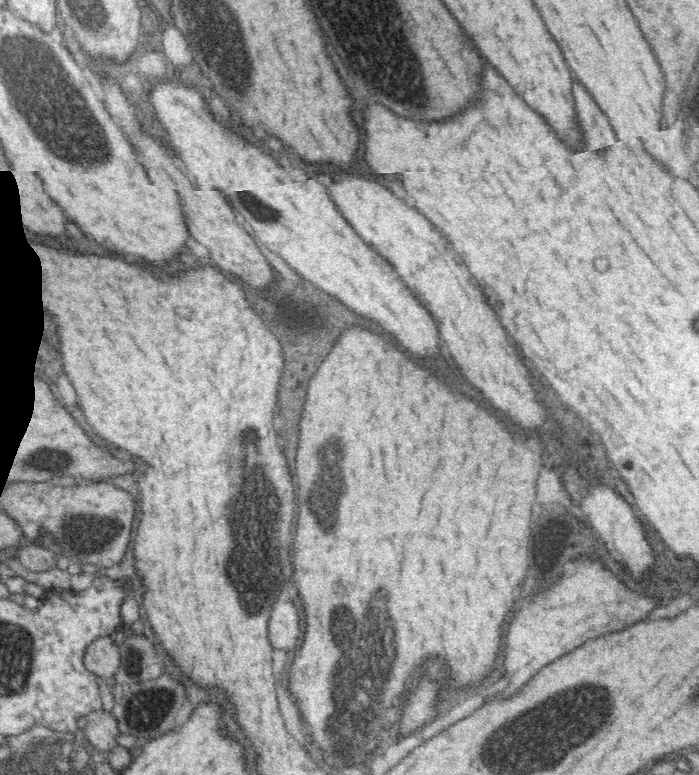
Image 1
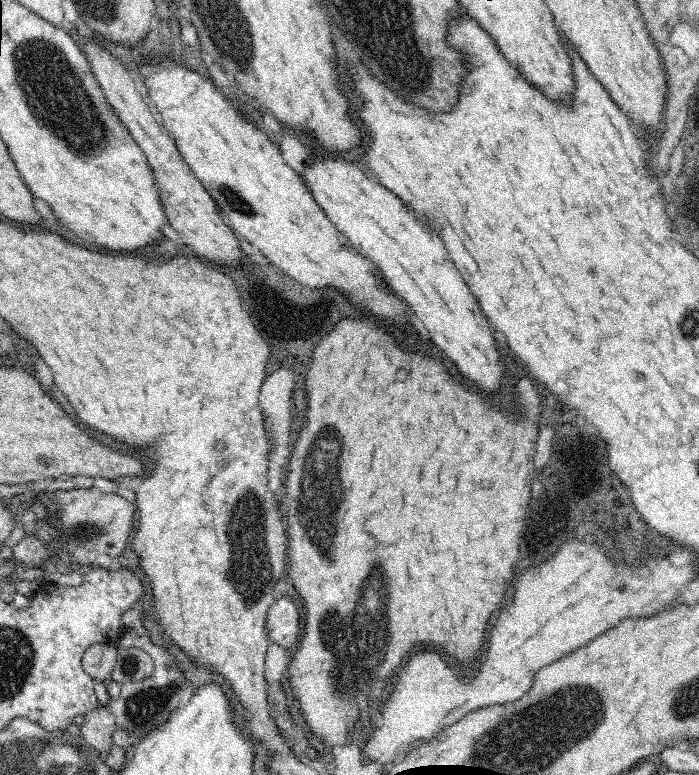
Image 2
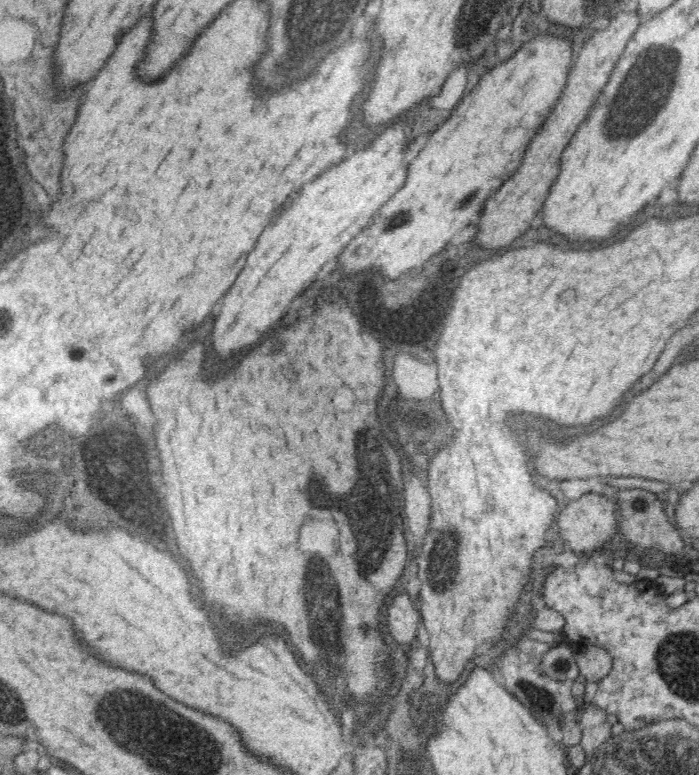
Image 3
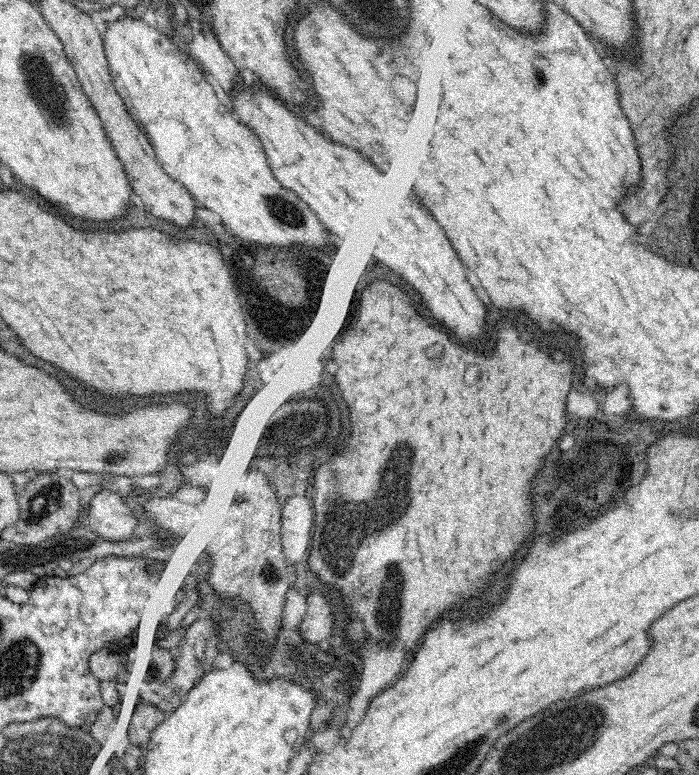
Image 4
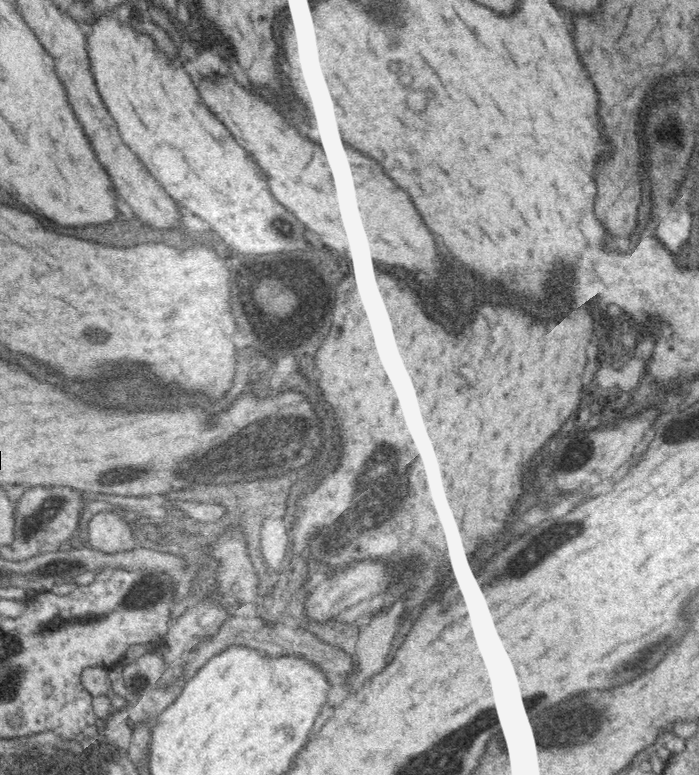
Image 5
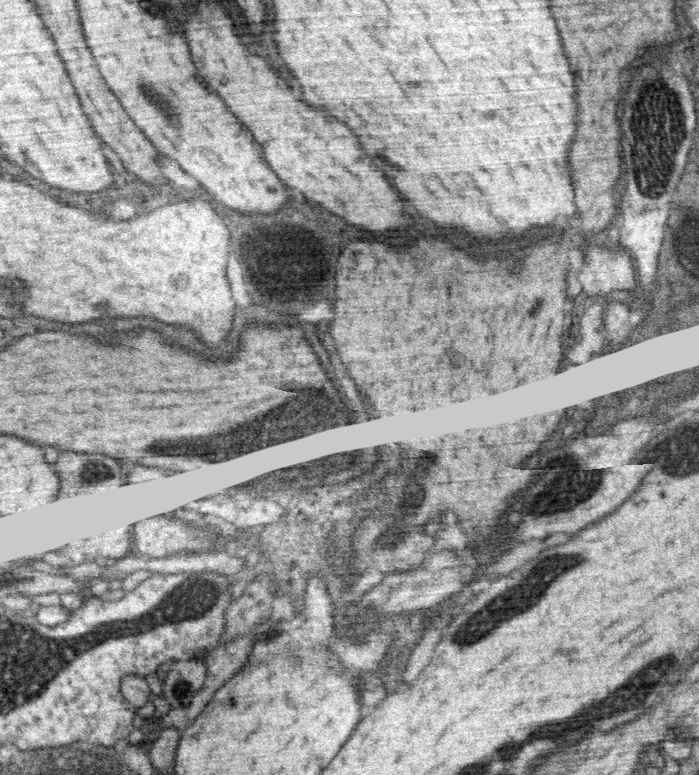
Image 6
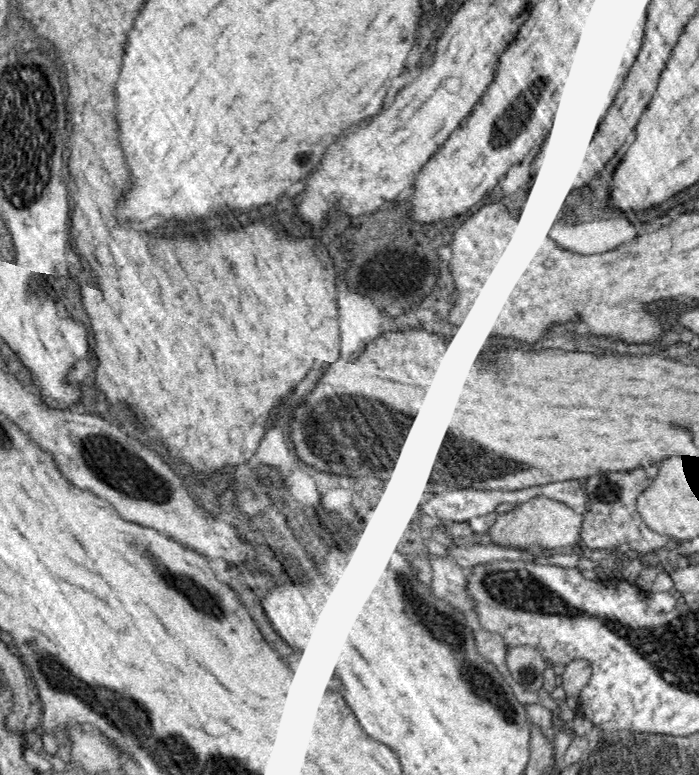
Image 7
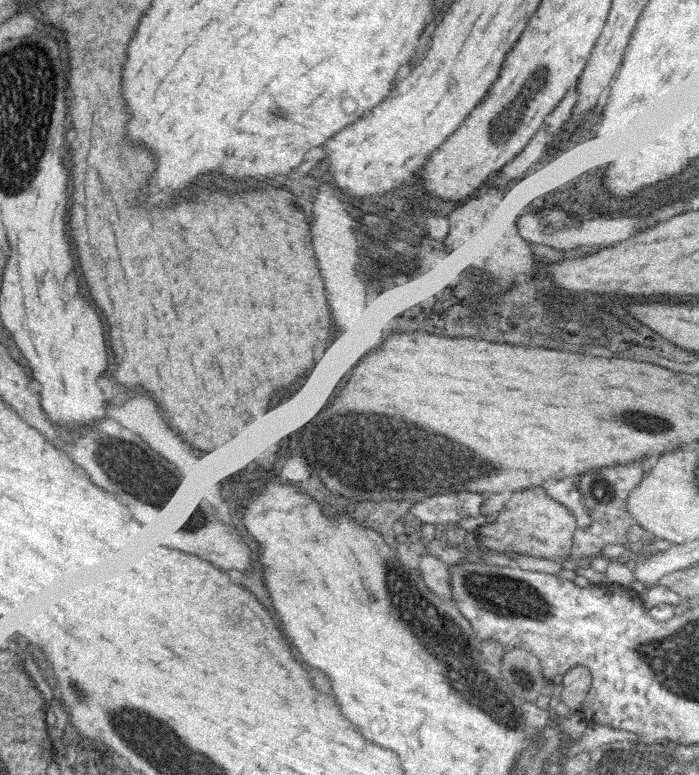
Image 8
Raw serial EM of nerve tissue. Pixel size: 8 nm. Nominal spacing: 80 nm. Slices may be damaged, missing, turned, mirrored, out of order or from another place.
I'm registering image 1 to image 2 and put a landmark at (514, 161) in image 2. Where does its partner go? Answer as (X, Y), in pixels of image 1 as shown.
(503, 162)

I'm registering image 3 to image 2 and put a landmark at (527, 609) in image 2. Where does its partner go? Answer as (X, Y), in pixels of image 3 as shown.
(171, 609)

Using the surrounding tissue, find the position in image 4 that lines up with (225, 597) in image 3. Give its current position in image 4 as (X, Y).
(484, 602)

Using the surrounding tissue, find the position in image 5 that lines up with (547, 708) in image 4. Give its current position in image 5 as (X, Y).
(558, 691)

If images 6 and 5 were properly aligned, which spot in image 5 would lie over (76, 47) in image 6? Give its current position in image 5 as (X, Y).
(74, 73)

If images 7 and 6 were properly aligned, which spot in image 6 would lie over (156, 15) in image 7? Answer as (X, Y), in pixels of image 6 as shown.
(524, 12)

